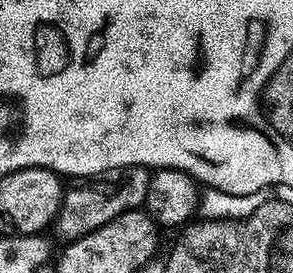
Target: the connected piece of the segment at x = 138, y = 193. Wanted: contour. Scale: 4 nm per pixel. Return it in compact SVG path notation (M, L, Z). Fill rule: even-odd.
M133 166L123 174L115 177L116 184L100 184L104 182L84 182L81 188L69 187L64 194L64 201L60 207L60 213L56 215L55 227L65 237L65 241L71 242L106 226L118 214L134 212L143 209L148 203L148 191L152 182L152 172L147 168Z

